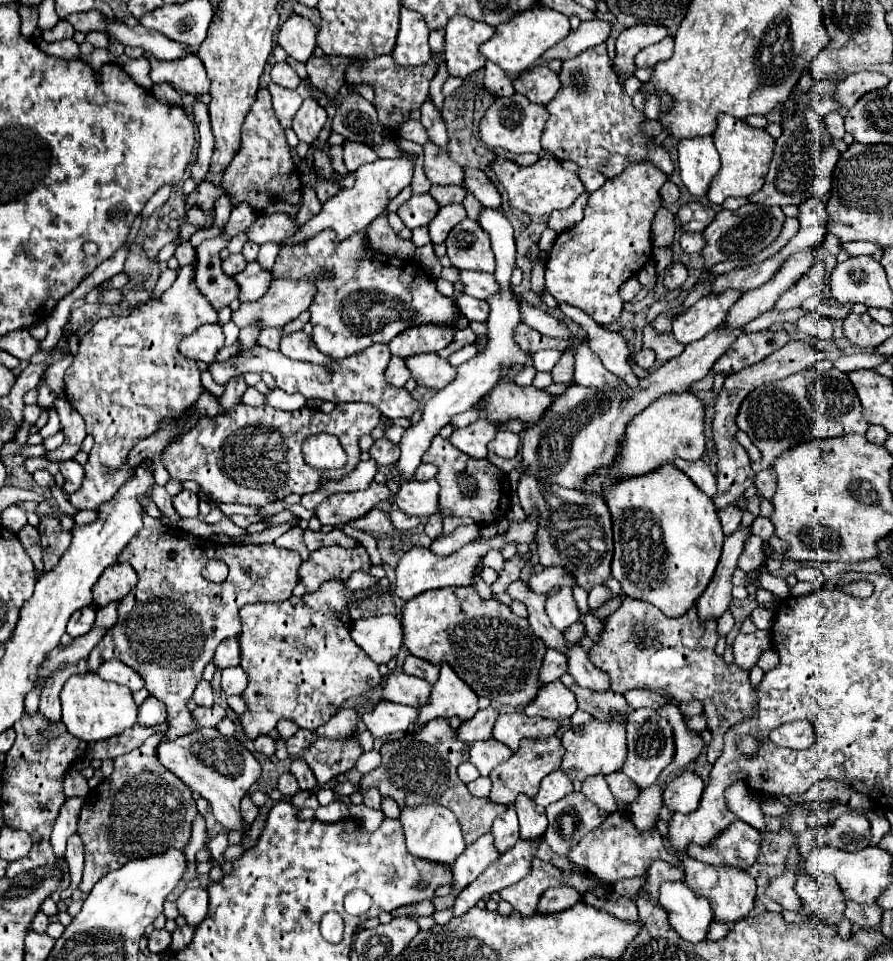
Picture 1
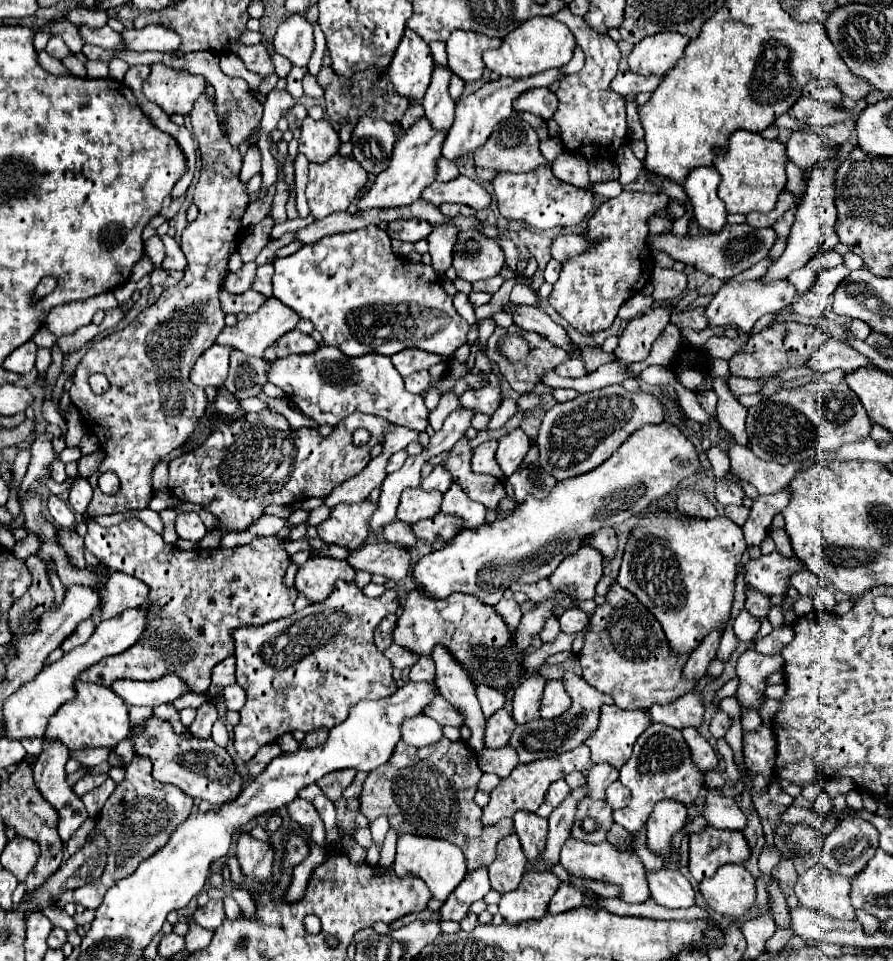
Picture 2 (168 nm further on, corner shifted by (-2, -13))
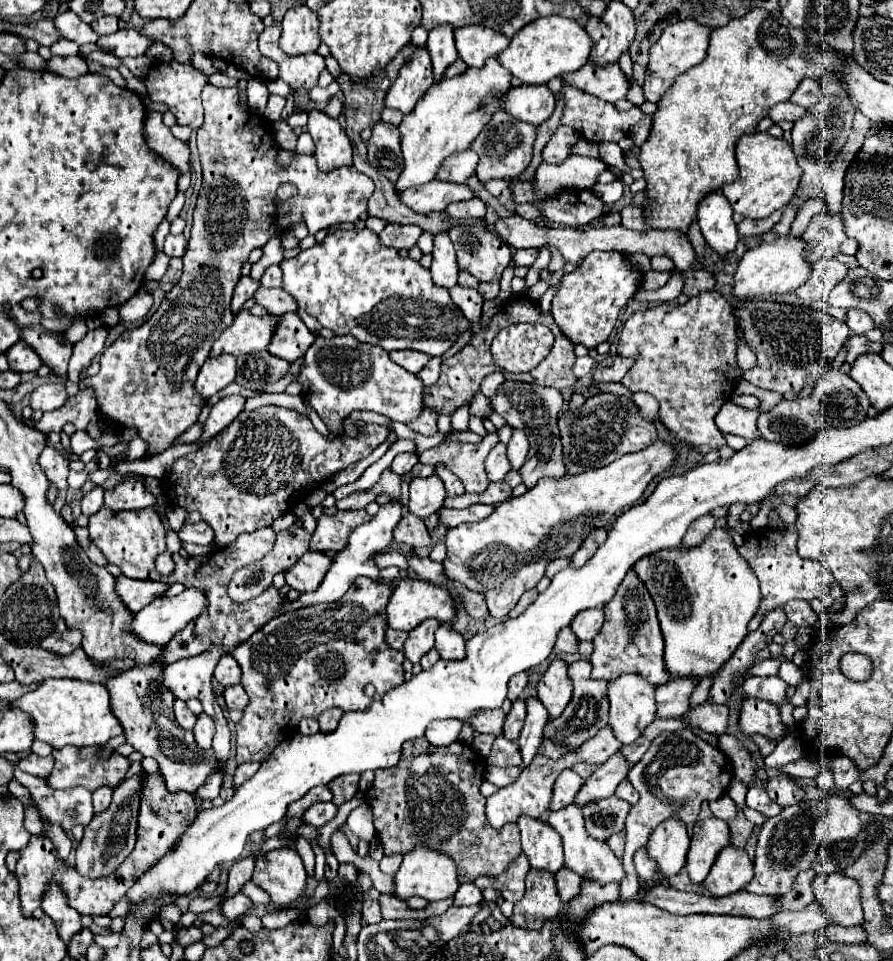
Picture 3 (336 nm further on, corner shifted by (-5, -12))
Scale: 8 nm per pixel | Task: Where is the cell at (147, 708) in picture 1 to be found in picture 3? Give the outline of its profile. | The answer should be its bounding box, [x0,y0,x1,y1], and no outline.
[174,699,196,729]

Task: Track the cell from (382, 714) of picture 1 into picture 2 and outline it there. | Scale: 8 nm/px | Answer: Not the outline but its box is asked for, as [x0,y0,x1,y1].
[399,716,443,748]

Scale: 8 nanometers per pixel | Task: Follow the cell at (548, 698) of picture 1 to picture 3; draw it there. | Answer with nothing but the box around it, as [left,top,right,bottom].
[538,657,572,717]

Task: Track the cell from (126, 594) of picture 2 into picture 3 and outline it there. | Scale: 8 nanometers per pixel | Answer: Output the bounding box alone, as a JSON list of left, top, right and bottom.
[116,575,170,613]

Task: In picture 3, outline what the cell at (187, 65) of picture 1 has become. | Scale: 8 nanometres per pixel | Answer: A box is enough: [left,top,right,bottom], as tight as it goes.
[146,61,208,131]

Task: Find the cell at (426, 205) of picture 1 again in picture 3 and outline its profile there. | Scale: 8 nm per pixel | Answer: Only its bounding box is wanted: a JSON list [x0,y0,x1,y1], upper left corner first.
[280,225,470,355]

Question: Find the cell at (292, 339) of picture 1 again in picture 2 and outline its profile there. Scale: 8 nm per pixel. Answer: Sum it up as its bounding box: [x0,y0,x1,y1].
[265,330,319,360]

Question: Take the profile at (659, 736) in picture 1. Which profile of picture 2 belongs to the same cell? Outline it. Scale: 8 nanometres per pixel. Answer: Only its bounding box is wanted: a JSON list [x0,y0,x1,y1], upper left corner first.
[613,724,703,834]

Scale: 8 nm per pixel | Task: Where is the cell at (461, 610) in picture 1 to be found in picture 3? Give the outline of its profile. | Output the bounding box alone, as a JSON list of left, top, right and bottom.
[386,577,454,631]

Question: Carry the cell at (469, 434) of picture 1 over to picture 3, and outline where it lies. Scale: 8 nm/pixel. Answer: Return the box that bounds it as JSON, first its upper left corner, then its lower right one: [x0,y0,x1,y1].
[486,443,510,481]

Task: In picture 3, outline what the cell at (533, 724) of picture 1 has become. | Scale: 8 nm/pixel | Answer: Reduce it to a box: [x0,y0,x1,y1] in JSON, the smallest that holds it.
[544,659,610,747]

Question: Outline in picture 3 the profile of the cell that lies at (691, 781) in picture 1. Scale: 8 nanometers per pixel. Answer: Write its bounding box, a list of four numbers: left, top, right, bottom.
[648,819,690,881]

